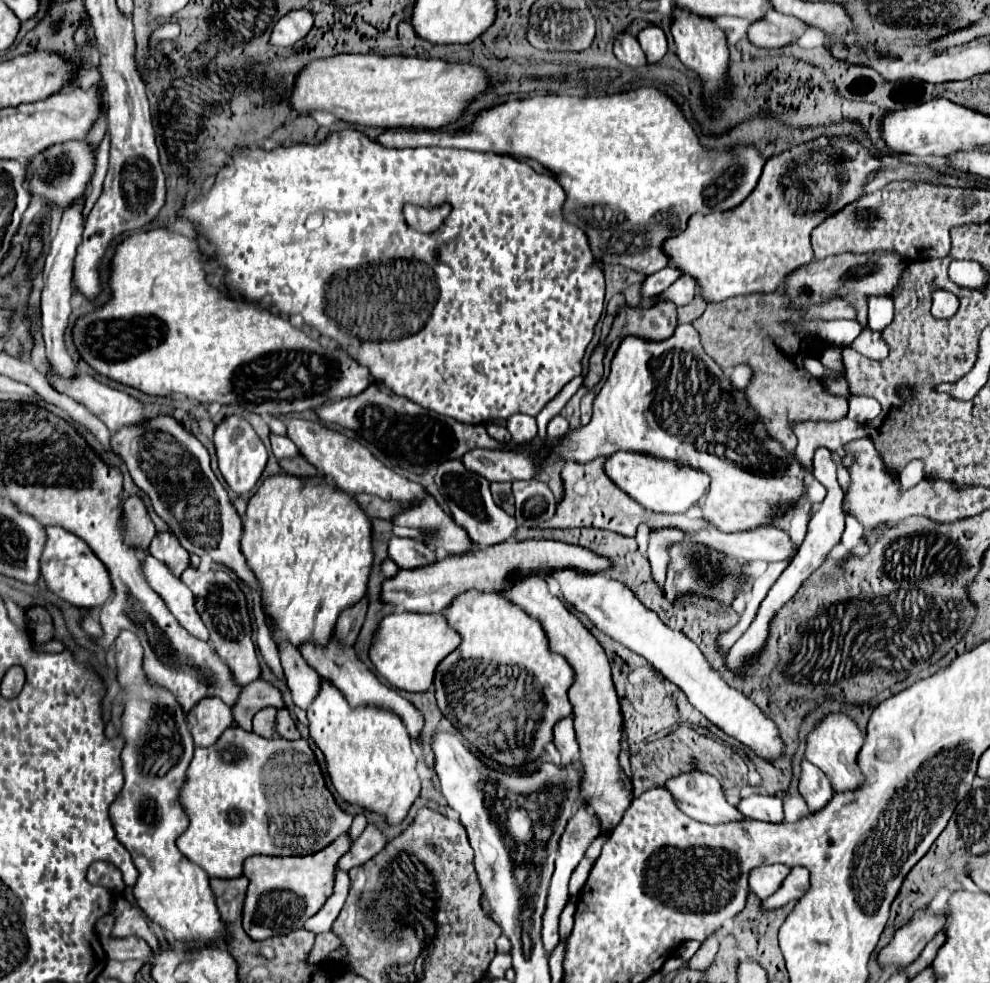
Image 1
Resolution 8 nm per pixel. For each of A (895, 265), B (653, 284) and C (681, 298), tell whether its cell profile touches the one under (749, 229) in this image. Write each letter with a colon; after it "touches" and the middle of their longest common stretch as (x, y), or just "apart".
A: touches (794, 271)
B: touches (678, 268)
C: touches (695, 281)

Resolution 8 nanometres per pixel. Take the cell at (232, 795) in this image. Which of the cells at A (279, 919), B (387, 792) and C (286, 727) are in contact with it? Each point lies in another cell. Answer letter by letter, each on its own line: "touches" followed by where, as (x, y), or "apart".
A: touches (259, 854)
B: apart
C: touches (287, 739)

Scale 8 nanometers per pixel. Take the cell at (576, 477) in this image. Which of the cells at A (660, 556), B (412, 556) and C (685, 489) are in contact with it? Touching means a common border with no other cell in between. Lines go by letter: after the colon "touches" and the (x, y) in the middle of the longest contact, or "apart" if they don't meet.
A: touches (670, 527)
B: apart
C: touches (633, 498)

